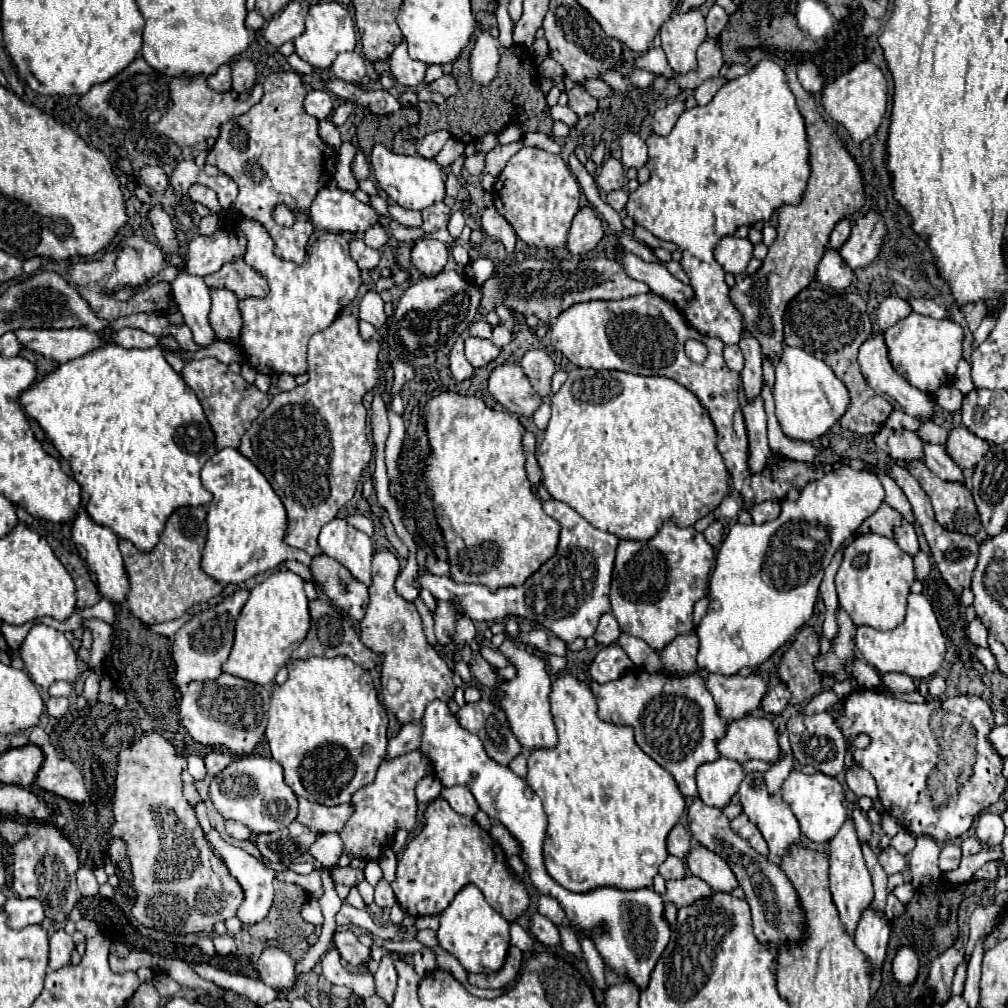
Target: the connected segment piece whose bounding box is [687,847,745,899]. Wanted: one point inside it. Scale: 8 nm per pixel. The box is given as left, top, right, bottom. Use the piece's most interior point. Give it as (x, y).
(703, 863)

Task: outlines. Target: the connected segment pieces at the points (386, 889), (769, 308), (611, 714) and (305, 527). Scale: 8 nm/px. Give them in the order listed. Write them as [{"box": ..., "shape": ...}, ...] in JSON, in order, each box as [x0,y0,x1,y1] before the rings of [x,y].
[{"box":[375,879,397,907],"shape":[[[381,879],[381,881],[375,885],[375,903],[377,903],[379,907],[393,907],[393,905],[397,903],[391,885],[389,885],[385,879]]]},{"box":[731,67,865,361],"shape":[[[789,67],[785,73],[797,99],[797,107],[807,123],[807,135],[811,143],[811,177],[803,201],[797,207],[785,205],[779,209],[777,239],[769,247],[769,253],[759,271],[737,281],[737,285],[731,289],[731,301],[743,311],[743,329],[751,331],[751,335],[755,335],[763,347],[763,355],[773,357],[775,361],[779,359],[779,351],[783,347],[783,313],[787,303],[813,281],[835,223],[841,217],[849,217],[851,213],[859,211],[865,201],[863,177],[853,155],[845,149],[837,131],[825,125],[813,95],[807,93],[797,81],[795,69]]]},{"box":[591,669,727,797],"shape":[[[635,669],[609,683],[591,681],[591,691],[597,699],[599,717],[615,725],[631,725],[639,747],[673,775],[681,795],[697,797],[695,769],[699,763],[719,759],[715,739],[727,729],[727,721],[719,717],[719,709],[705,687],[705,677],[675,677]]]},{"box":[239,307,381,557],"shape":[[[345,307],[327,329],[317,331],[311,337],[307,359],[309,381],[275,395],[269,407],[263,409],[245,431],[239,451],[265,475],[283,501],[289,517],[285,543],[303,549],[313,557],[321,553],[317,545],[321,527],[335,519],[339,509],[353,497],[361,473],[373,457],[373,445],[367,439],[367,409],[363,407],[363,395],[381,379],[379,343],[369,343],[359,335],[359,319]]]}]

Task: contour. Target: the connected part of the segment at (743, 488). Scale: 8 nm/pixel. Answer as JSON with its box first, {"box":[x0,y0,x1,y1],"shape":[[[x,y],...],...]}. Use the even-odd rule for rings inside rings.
{"box":[549,293,833,507],"shape":[[[645,293],[619,301],[577,303],[567,311],[563,311],[553,321],[549,337],[551,337],[551,345],[577,367],[617,369],[637,375],[661,375],[675,379],[691,393],[695,393],[717,429],[717,449],[723,455],[727,471],[731,473],[733,487],[741,493],[745,503],[751,503],[747,507],[753,507],[763,501],[783,501],[791,487],[803,489],[807,483],[821,479],[825,473],[833,471],[831,463],[815,467],[813,463],[791,461],[773,453],[769,455],[767,465],[761,473],[751,473],[747,465],[749,459],[747,427],[737,401],[739,373],[731,371],[723,361],[725,343],[721,339],[705,337],[693,327],[689,327],[681,311],[673,303],[659,299],[655,293]],[[687,339],[697,339],[709,349],[709,357],[703,363],[697,365],[685,355],[683,345]]]}

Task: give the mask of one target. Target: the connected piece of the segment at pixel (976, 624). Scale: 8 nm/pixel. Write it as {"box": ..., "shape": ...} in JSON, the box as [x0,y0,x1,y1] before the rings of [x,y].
{"box":[969,617,989,647],"shape":[[[975,617],[971,623],[969,623],[969,639],[975,643],[975,645],[979,645],[979,647],[989,647],[987,645],[987,627]]]}

